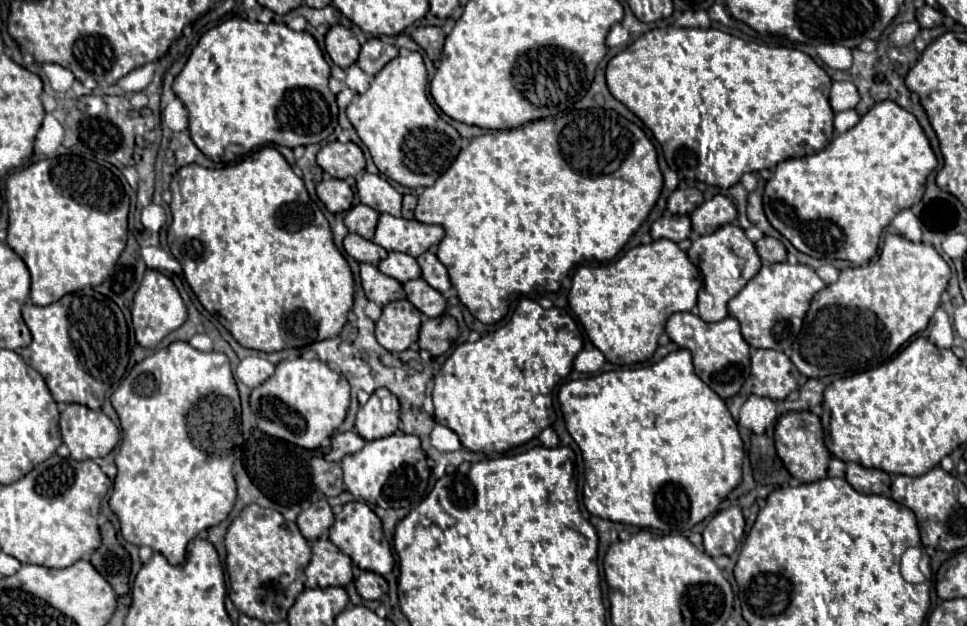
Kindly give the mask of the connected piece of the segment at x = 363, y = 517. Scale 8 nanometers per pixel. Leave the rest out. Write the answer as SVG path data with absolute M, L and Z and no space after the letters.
M349 502L343 506L343 510L335 516L335 524L329 530L329 540L343 550L355 566L359 566L361 570L369 570L369 572L377 572L377 574L389 574L395 566L393 554L391 554L391 546L383 534L383 526L379 516L373 512L373 508L363 502Z

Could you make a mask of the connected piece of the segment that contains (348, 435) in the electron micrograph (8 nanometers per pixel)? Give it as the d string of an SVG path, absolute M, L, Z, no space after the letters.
M343 432L343 434L335 434L331 440L331 452L325 456L329 462L341 462L343 456L359 452L365 446L365 440L357 434L357 432Z

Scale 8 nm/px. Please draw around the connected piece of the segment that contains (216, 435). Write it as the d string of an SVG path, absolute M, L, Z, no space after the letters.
M177 340L169 348L157 350L137 362L111 396L119 414L123 440L115 458L117 476L109 498L111 510L119 516L121 534L135 546L149 546L161 552L171 564L185 560L187 544L205 528L223 522L235 504L235 434L241 430L241 402L229 358L221 352L199 352L189 342Z

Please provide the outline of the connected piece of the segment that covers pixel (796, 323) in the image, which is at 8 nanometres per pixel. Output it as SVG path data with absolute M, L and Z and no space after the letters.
M763 264L755 278L729 302L729 314L741 324L741 334L745 342L753 348L773 348L787 352L801 332L803 318L809 310L811 298L825 288L825 282L817 272L805 264Z

